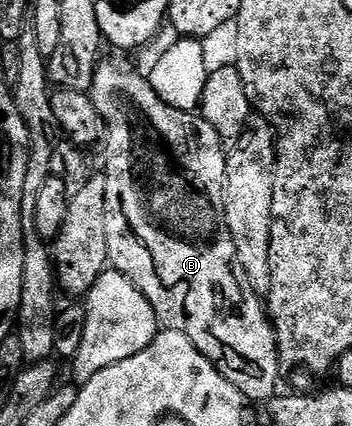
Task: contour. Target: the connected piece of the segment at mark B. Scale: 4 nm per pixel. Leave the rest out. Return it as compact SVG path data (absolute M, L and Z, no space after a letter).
M107 60L100 61L99 65L95 68L93 84L89 93L105 127L105 143L107 142L107 167L105 167L107 179L105 180L105 192L115 192L115 194L123 196L123 204L125 204L125 212L127 212L127 214L123 214L123 220L125 220L127 230L131 234L141 234L141 238L149 244L149 248L151 248L151 252L153 252L153 256L157 260L157 266L123 266L118 271L127 277L144 294L145 299L152 305L153 312L156 313L160 327L176 330L185 336L189 336L191 343L221 371L225 376L225 380L232 382L243 393L244 399L251 401L252 398L253 401L260 402L260 404L266 403L268 400L276 397L277 394L275 385L279 382L279 374L281 375L279 349L277 348L277 340L275 339L275 327L269 317L266 305L254 293L244 289L240 279L237 277L234 240L224 225L223 184L226 180L227 155L224 143L221 141L219 134L203 119L202 113L192 112L190 109L182 110L181 108L171 107L154 91L150 82L143 74L141 76L135 70L126 70L125 67L118 66L115 62L107 62Z

